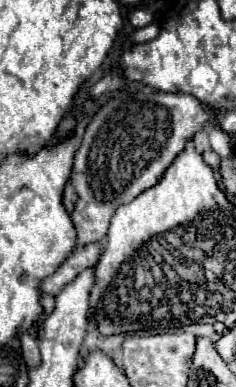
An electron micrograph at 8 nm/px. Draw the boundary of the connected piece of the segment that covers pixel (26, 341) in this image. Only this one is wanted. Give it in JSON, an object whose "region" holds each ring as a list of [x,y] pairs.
{"region":[[[22,334],[20,336],[20,342],[22,342],[22,354],[24,354],[24,360],[26,360],[26,366],[32,370],[32,368],[38,368],[40,366],[40,348],[38,348],[38,340],[32,338],[30,334]]]}

